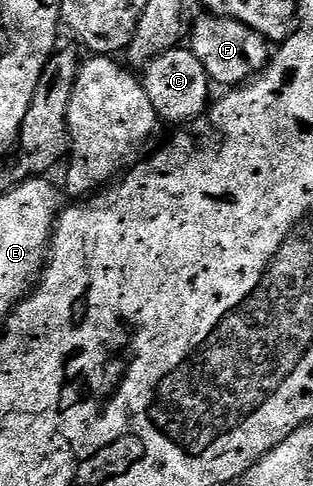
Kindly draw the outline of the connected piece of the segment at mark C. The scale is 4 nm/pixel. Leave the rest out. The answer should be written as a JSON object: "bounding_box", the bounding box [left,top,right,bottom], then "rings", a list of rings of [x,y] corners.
{"bounding_box":[143,46,211,126],"rings":[[[178,46],[159,54],[150,64],[144,65],[143,83],[147,90],[147,98],[151,98],[151,106],[155,106],[158,117],[169,124],[189,126],[192,120],[206,115],[211,107],[209,88],[211,81],[207,70],[203,70],[203,62],[195,58],[195,54],[187,46]]]}

